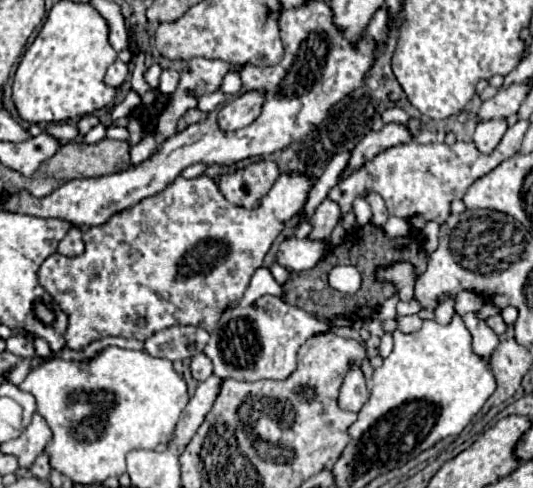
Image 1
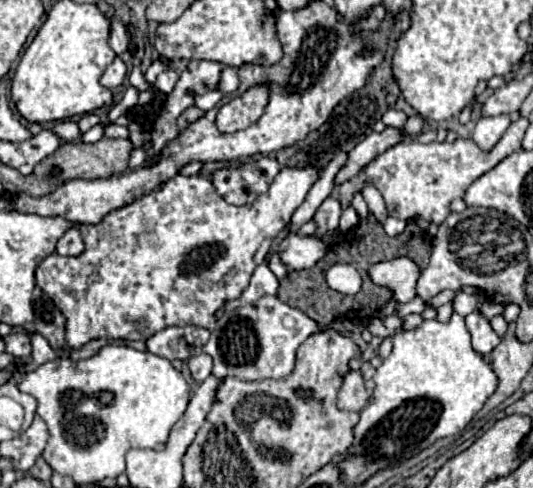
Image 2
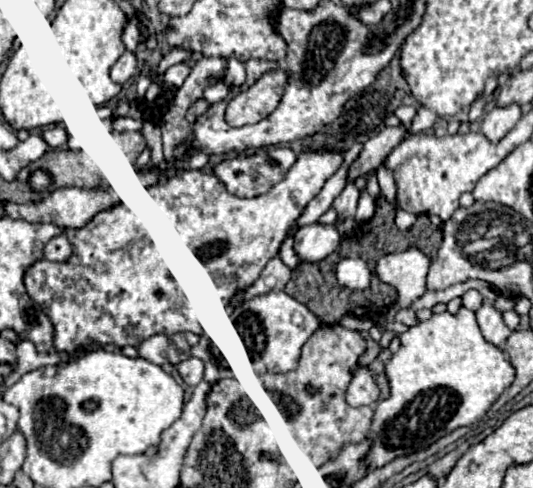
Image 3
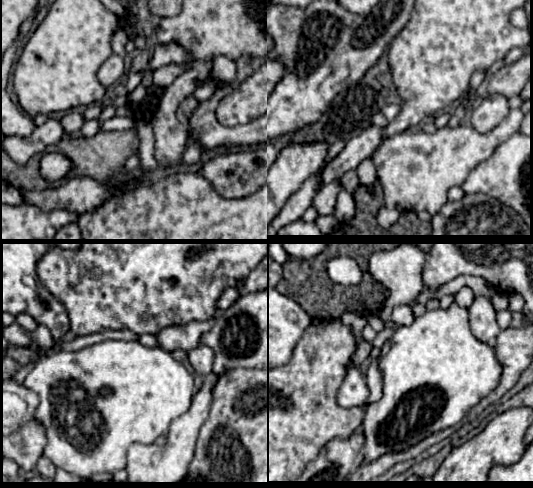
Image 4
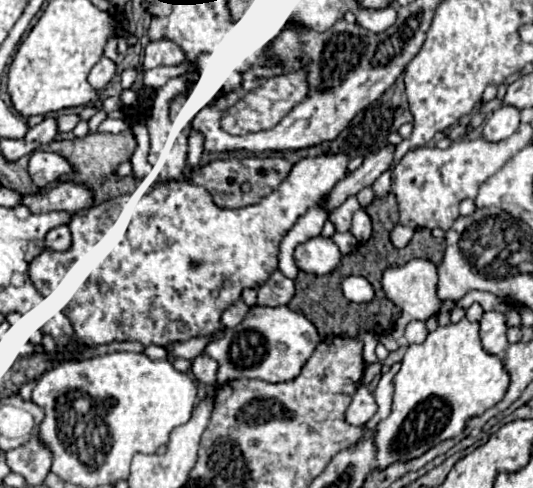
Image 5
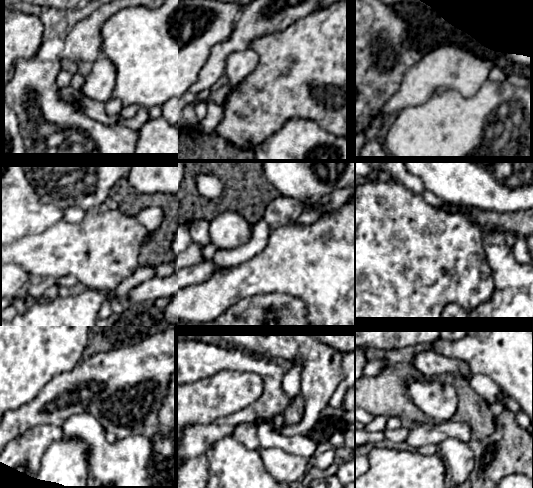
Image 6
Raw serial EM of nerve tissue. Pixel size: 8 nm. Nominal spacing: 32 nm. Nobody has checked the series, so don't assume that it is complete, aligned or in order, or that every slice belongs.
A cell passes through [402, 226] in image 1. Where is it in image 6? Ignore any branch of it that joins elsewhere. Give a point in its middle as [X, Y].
[151, 218]

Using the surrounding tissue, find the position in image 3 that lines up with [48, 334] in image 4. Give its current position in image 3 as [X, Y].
[32, 347]

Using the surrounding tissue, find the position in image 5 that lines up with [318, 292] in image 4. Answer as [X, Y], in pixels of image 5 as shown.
[332, 310]

